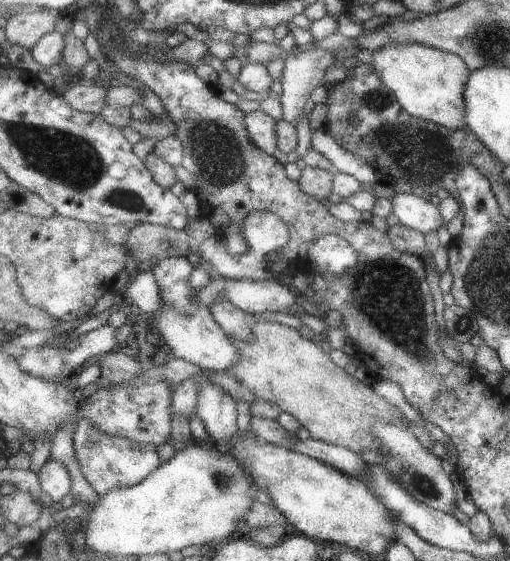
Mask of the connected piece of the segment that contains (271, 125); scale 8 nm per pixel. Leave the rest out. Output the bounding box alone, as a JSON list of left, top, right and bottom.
[246,109,278,155]

